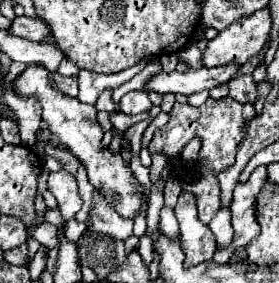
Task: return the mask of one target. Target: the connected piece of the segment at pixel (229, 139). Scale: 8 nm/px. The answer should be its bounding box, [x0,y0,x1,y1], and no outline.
[149,97,255,173]

